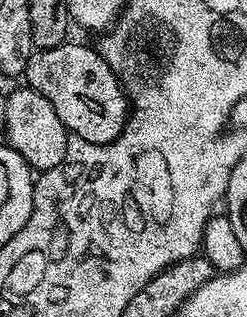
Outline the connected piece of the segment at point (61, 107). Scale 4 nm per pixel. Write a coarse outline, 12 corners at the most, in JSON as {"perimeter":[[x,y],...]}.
{"perimeter":[[94,45],[35,50],[25,82],[68,132],[109,144],[128,96]]}

